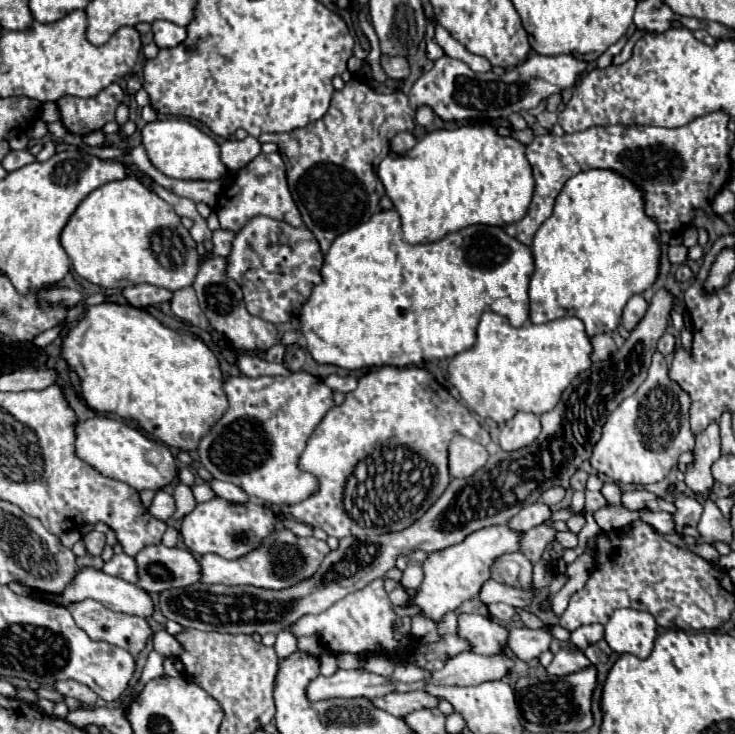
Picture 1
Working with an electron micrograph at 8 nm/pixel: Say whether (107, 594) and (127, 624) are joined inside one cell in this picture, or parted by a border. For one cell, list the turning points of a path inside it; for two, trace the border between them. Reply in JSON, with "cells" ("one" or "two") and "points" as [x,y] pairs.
{"cells":"two","points":[[64,604],[94,599],[105,605],[107,609],[111,609],[111,611],[147,618]]}

